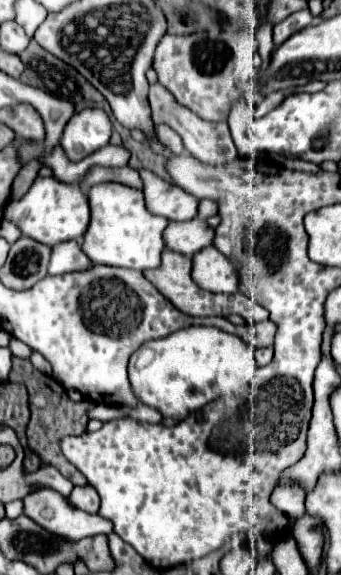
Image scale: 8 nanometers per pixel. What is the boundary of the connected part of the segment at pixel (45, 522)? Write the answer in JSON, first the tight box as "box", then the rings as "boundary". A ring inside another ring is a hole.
{"box":[24,490,112,542],"boundary":[[[40,490],[30,494],[24,502],[24,514],[32,518],[38,526],[56,534],[60,538],[68,538],[68,542],[76,542],[86,536],[110,534],[112,522],[100,518],[100,514],[80,512],[66,504],[66,498],[56,490]]]}

